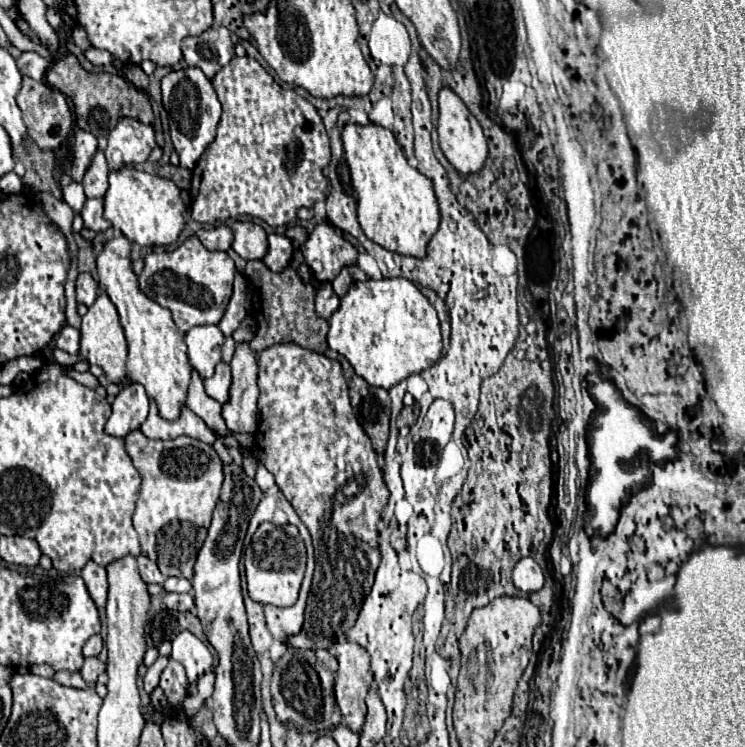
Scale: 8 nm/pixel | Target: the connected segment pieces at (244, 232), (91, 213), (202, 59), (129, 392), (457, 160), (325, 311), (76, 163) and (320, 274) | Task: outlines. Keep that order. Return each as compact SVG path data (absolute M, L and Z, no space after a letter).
M236 221L234 225L234 241L232 249L242 259L262 259L268 253L266 231L252 221Z
M86 199L82 209L82 219L84 227L96 233L104 233L106 229L110 229L110 223L102 215L102 199Z
M210 27L200 35L186 37L182 41L182 55L190 67L200 67L212 79L234 57L230 31L226 27Z
M130 383L122 387L112 403L112 415L106 421L104 433L112 437L126 437L130 431L140 429L148 417L150 397L140 383Z
M442 87L438 91L438 105L440 105L440 115L438 115L438 137L440 137L440 149L444 151L446 159L454 165L456 171L460 171L462 175L480 171L484 167L486 155L488 155L488 147L486 147L486 137L482 133L480 123L476 121L476 117L468 111L468 107L464 105L464 101L450 89L450 87Z
M324 283L322 289L316 295L316 313L318 313L318 317L330 319L334 315L334 311L338 309L338 305L340 305L340 299L332 291L332 285Z
M76 129L74 147L72 147L72 165L70 165L70 175L74 181L82 181L96 151L98 151L96 137L92 133Z
M328 223L316 225L308 241L302 245L302 255L314 277L322 283L332 281L342 267L356 265L358 259L358 251Z

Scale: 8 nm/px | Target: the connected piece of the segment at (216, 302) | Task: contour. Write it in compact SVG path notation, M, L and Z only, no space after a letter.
M188 237L174 249L150 251L138 275L138 287L158 305L170 309L178 331L184 335L196 325L218 325L232 295L234 261L224 251L208 251L198 237Z

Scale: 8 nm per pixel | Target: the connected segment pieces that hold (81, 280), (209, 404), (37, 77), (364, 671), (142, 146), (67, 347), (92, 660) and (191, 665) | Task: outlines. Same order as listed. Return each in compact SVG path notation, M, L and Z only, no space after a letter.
M80 273L76 279L76 301L90 307L98 297L98 283L90 273Z
M196 371L192 373L192 383L190 383L190 389L188 389L188 401L186 405L200 417L204 419L204 423L214 429L218 435L228 435L228 429L224 425L224 419L220 415L222 411L222 405L208 397L206 391L204 391L204 385L202 385L202 379L200 375L196 375Z
M24 51L16 59L16 65L18 65L22 75L32 77L34 81L44 81L44 75L50 67L50 61L46 57L42 57L40 53L36 53L36 51Z
M338 641L328 651L340 663L334 693L342 711L342 723L352 731L362 731L366 717L364 697L374 679L370 669L370 655L352 641Z
M120 117L118 125L108 135L104 155L112 171L124 165L140 165L156 147L154 127L144 125L132 117Z
M66 325L58 333L58 337L56 337L56 347L60 347L62 351L66 351L70 355L78 355L78 349L80 349L80 331Z
M88 657L88 659L84 661L84 667L82 667L80 675L82 675L82 679L88 683L88 687L94 687L98 675L104 673L104 671L106 671L106 665L104 665L98 657Z
M182 631L174 637L172 641L172 659L184 665L186 677L188 677L188 687L196 683L200 675L212 669L212 653L210 649L190 631Z

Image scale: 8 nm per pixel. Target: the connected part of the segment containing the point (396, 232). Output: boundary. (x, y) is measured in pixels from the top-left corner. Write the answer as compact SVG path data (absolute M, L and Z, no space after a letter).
M348 123L342 131L342 141L364 235L394 253L426 257L428 243L440 227L440 209L432 181L408 165L392 131L380 125L370 123L362 127Z

